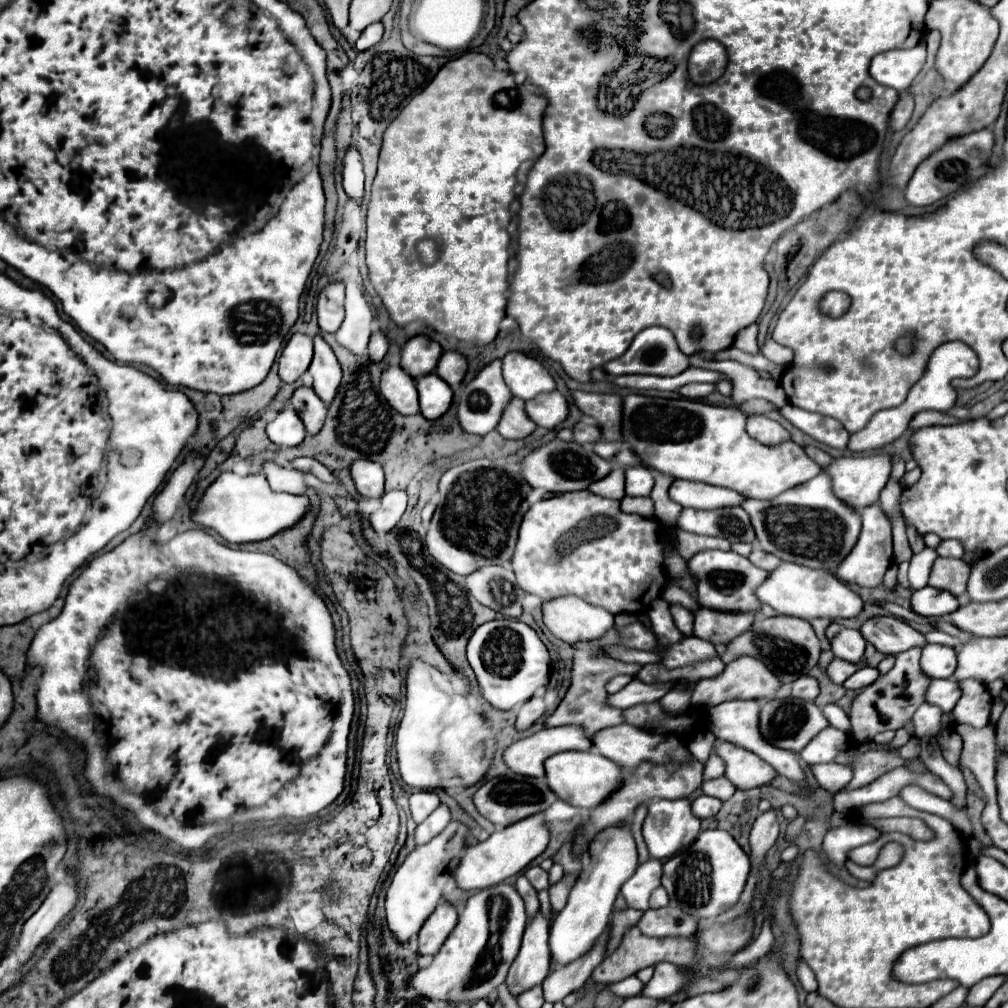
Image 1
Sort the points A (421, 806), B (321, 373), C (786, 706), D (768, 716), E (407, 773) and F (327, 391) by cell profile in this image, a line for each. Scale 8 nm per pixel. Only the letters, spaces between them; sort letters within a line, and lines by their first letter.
A
B F
C D
E

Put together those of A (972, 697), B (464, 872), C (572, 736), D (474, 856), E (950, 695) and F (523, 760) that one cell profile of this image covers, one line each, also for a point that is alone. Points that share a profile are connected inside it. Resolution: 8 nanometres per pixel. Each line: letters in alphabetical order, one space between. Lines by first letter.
A
B D
C F
E

